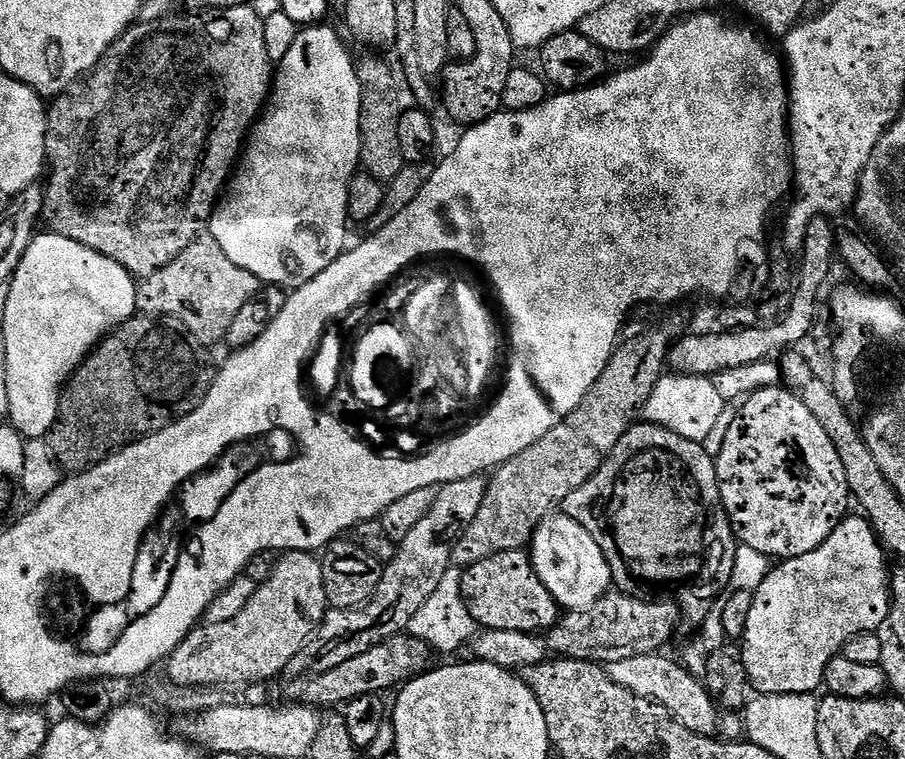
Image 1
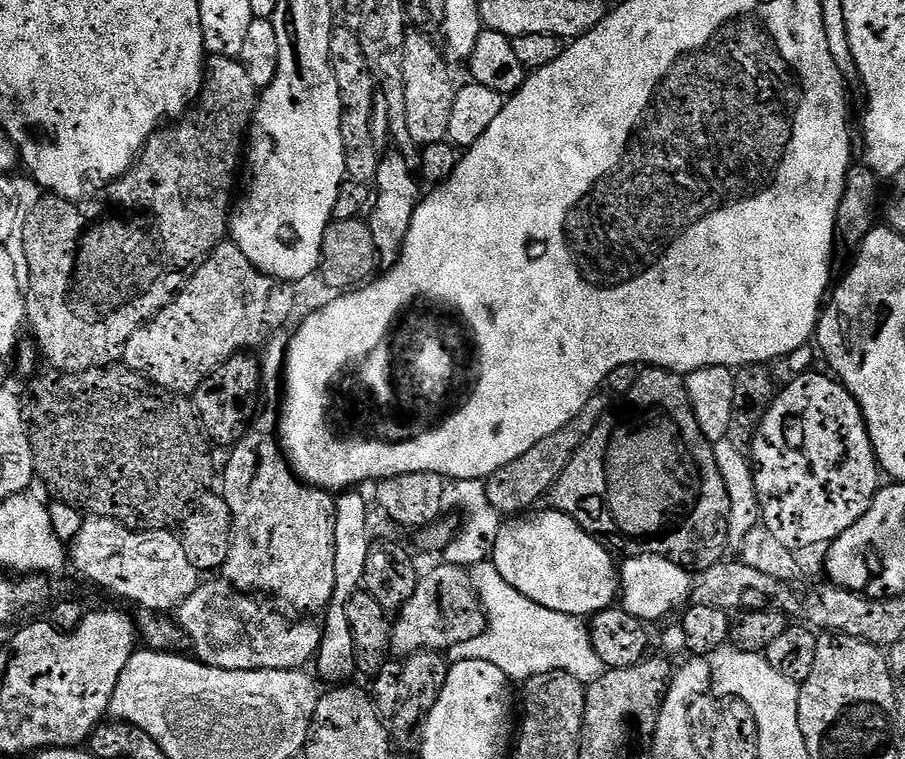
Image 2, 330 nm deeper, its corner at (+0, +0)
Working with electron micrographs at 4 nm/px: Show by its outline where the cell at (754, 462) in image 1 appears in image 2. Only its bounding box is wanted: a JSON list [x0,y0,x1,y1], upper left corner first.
[750,372,882,550]

